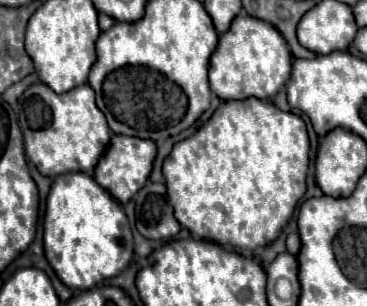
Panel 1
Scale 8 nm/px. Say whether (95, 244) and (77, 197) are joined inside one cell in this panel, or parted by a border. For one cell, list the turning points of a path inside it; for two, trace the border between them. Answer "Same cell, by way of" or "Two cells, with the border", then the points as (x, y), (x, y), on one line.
Same cell, by way of (88, 219)

